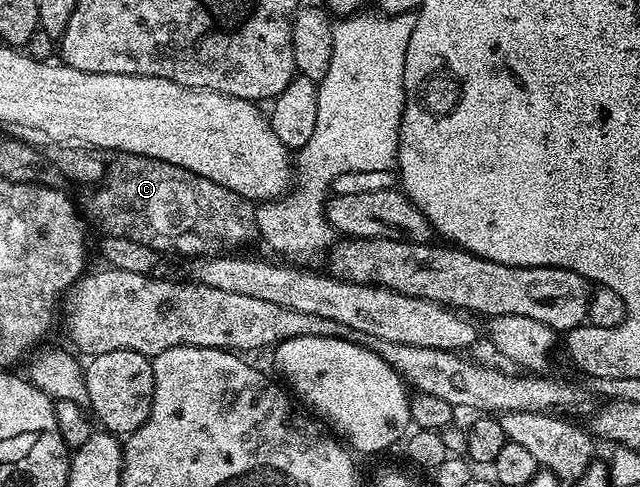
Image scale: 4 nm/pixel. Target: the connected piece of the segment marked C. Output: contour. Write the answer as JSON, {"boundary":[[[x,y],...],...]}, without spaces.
{"boundary":[[[74,147],[66,152],[70,151],[71,153],[64,154],[62,158],[57,158],[56,164],[66,176],[67,182],[71,186],[74,184],[72,193],[78,209],[90,221],[94,220],[102,228],[103,234],[130,239],[134,243],[154,249],[161,255],[183,253],[183,258],[186,259],[238,251],[241,250],[238,249],[241,245],[246,245],[258,237],[255,206],[236,191],[228,191],[228,187],[212,183],[212,179],[204,179],[184,167],[176,167],[160,159],[115,149]]]}

